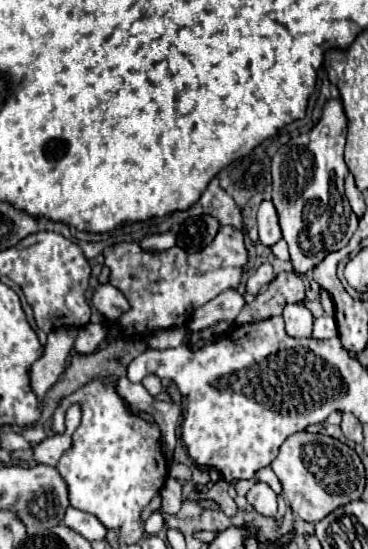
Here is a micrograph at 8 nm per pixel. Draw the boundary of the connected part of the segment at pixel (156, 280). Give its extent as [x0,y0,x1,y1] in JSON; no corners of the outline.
[103,225,247,333]

